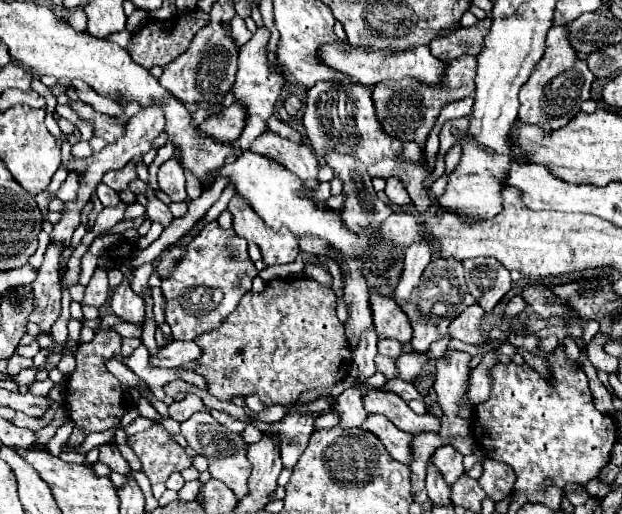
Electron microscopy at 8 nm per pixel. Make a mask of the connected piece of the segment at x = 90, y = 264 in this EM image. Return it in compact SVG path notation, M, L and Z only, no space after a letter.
M89 253L84 254L81 259L79 283L86 287L97 268L97 257Z

